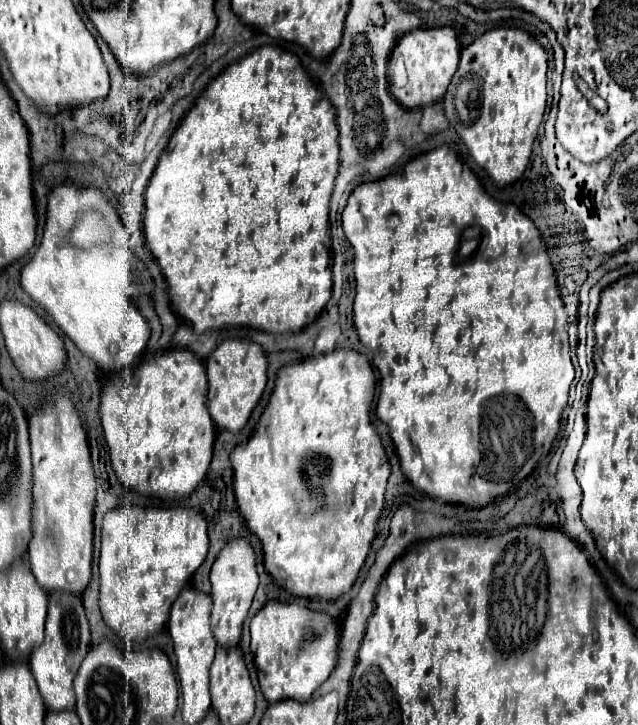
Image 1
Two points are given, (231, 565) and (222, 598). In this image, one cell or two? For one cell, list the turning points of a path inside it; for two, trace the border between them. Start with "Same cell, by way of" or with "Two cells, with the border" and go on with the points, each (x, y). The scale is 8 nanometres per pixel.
Same cell, by way of (225, 578)

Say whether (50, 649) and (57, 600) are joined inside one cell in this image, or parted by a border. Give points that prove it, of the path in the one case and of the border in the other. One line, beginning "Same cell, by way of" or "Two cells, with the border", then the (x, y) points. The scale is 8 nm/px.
Same cell, by way of (56, 635)

